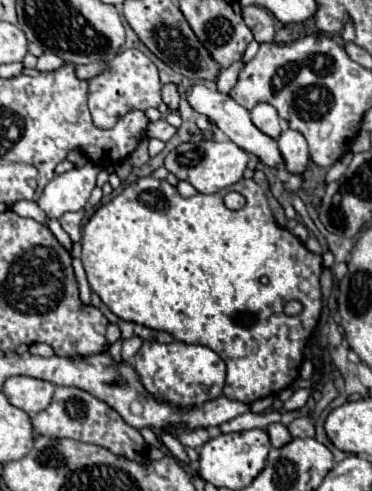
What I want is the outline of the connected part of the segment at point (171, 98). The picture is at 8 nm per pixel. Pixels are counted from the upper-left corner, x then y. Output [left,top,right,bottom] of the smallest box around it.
[163,85,179,111]

